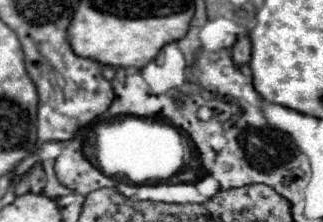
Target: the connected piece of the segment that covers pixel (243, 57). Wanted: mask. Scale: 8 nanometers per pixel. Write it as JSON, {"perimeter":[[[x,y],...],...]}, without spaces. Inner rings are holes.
{"perimeter":[[[247,36],[235,42],[235,46],[233,46],[233,50],[231,50],[231,56],[233,56],[233,62],[235,62],[237,66],[249,64],[249,60],[251,60],[251,42],[249,42]]]}

